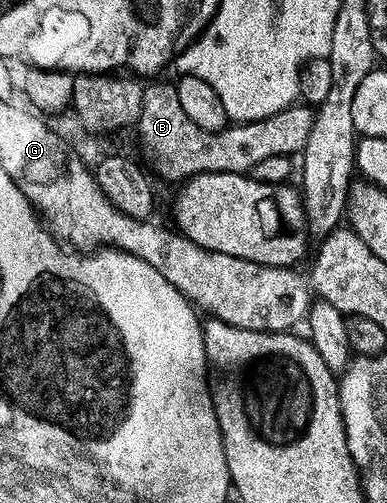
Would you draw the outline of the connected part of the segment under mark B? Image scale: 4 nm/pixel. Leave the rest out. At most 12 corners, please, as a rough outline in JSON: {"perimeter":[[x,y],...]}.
{"perimeter":[[173,84],[143,88],[145,164],[166,181],[301,154],[315,110],[204,131]]}

